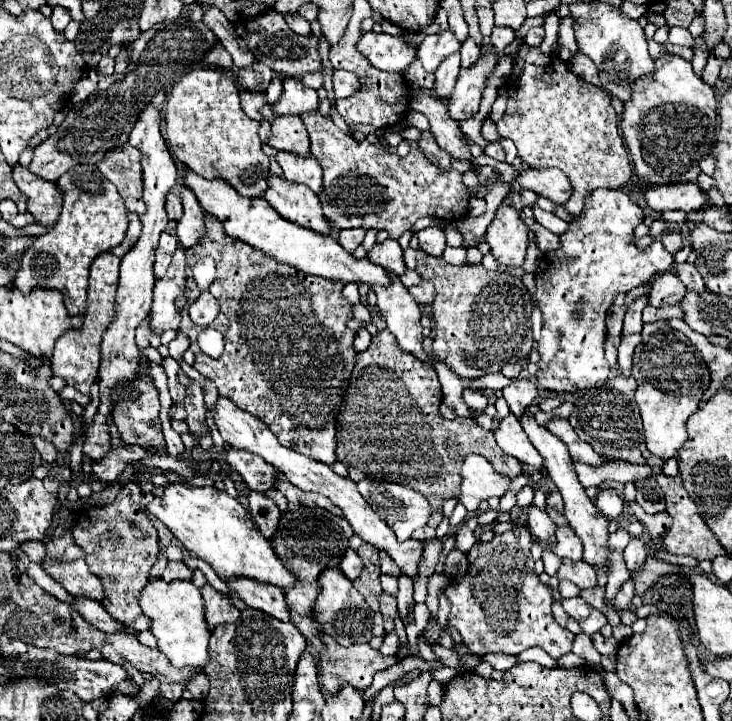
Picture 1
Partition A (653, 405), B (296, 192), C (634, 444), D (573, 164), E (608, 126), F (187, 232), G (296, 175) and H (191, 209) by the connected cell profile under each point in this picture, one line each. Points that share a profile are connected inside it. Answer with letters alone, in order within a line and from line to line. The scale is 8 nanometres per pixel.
A
B
C
D E
F H
G

